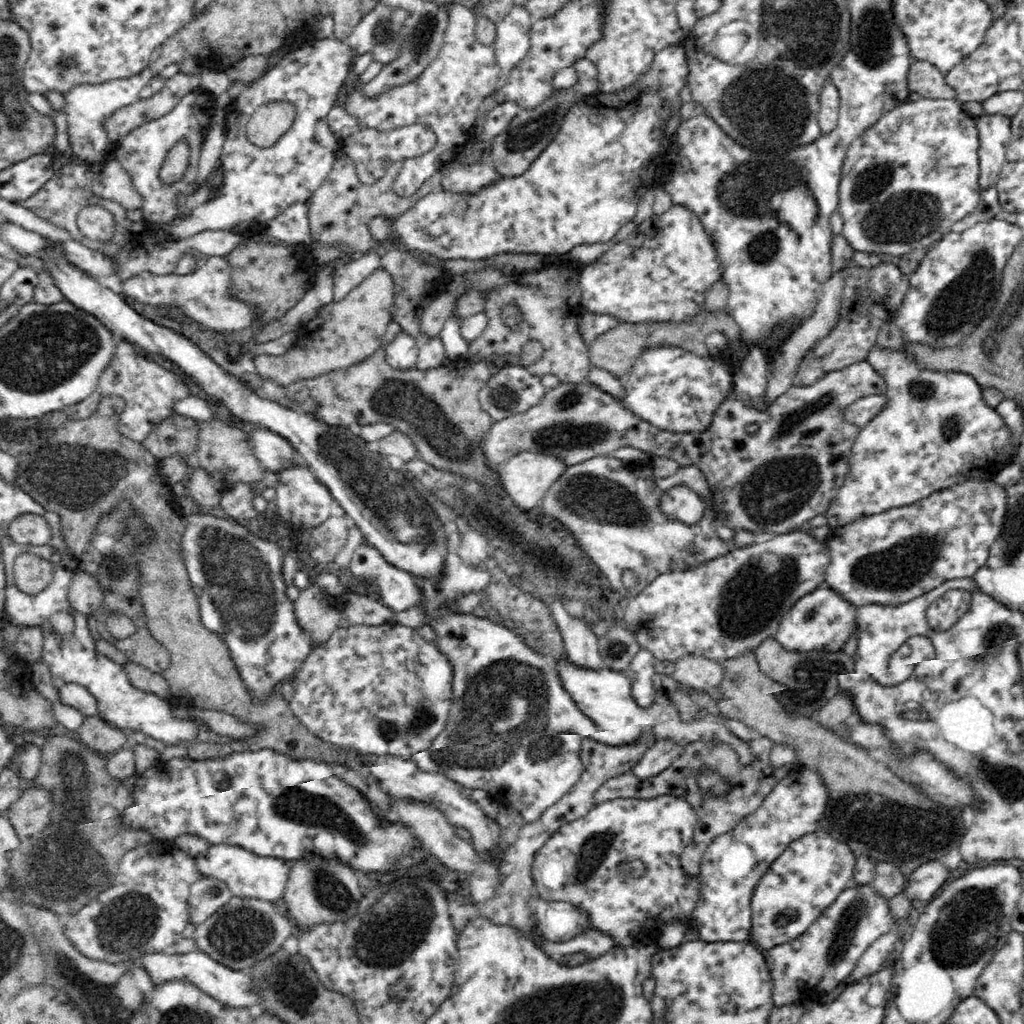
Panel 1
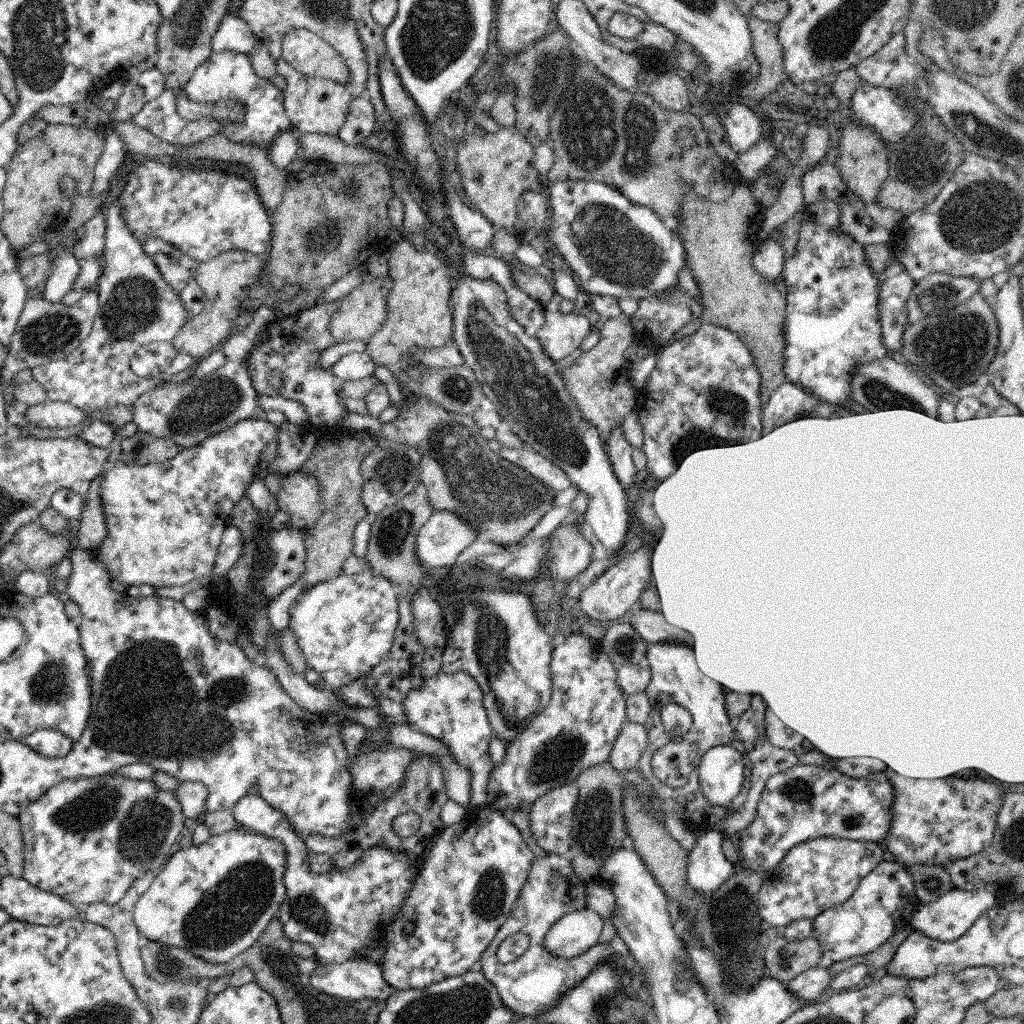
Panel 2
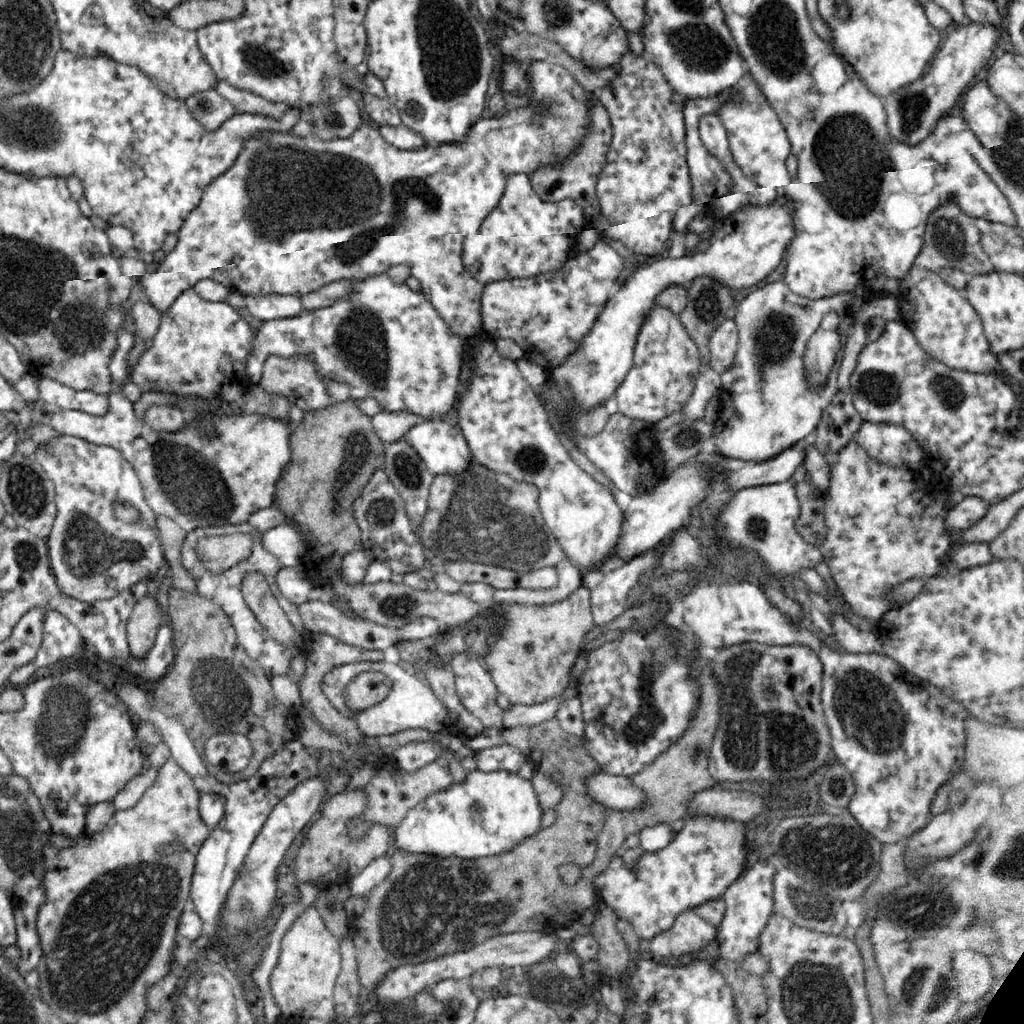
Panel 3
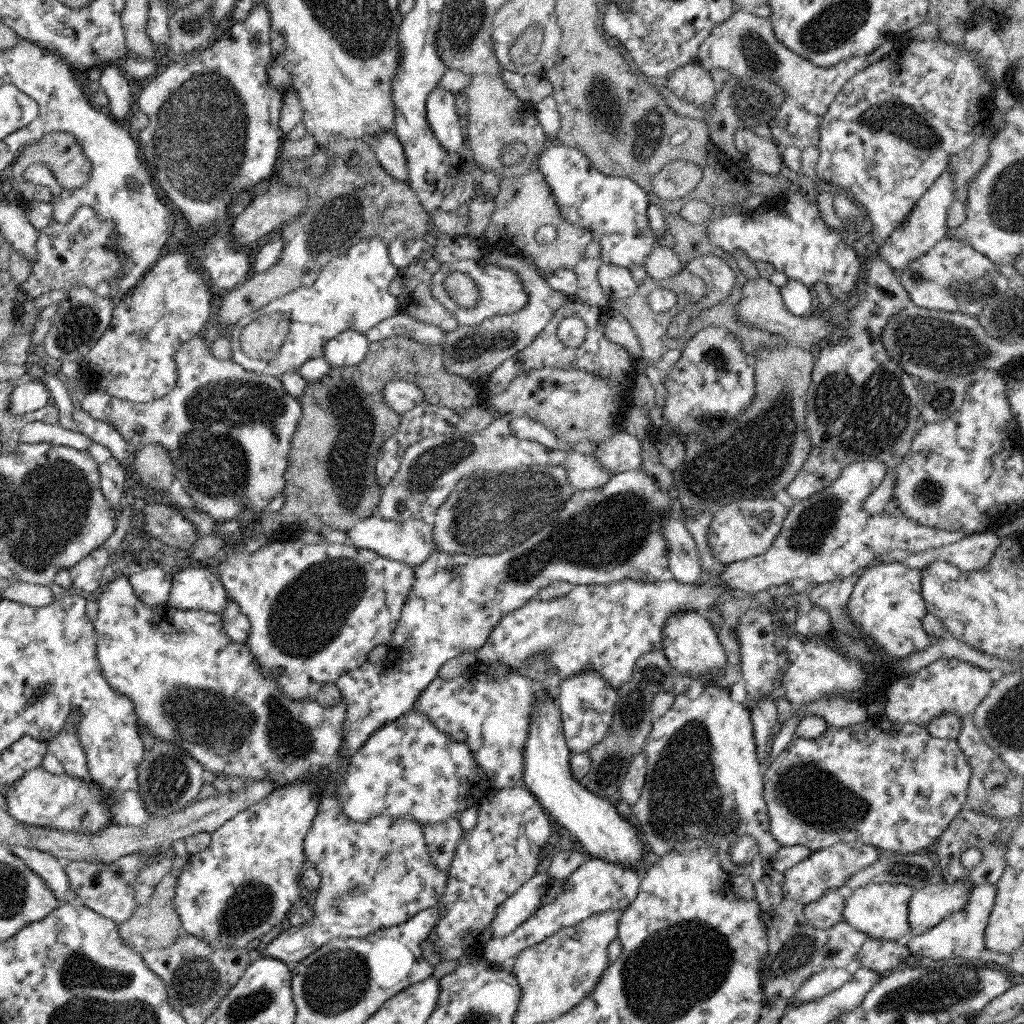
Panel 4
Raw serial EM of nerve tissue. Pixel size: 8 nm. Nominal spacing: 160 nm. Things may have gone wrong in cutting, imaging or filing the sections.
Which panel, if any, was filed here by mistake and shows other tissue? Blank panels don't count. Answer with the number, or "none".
none

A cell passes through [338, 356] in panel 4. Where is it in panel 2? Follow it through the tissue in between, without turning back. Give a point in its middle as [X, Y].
[355, 367]

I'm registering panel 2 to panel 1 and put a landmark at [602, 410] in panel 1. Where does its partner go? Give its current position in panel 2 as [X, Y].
[387, 578]

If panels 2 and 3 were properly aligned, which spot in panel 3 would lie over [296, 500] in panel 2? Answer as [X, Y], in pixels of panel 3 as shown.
[311, 441]

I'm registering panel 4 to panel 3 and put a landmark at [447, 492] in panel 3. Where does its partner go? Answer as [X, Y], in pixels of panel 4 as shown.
[452, 507]

